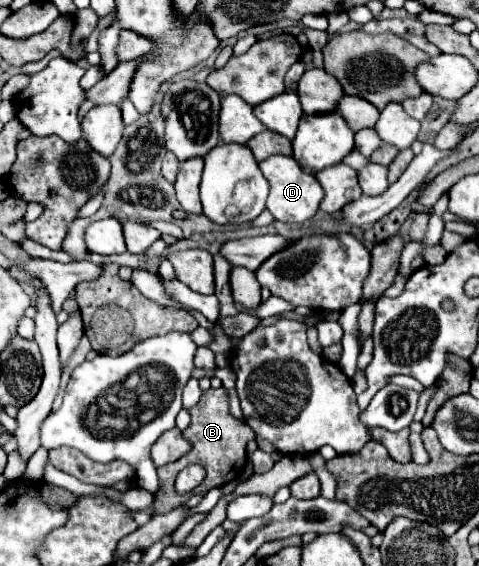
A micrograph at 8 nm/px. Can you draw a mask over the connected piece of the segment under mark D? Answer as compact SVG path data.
M281 155L267 157L265 161L259 163L259 167L271 187L269 197L267 197L267 209L277 221L303 223L303 221L313 219L313 215L317 213L319 203L323 201L323 195L325 195L323 187L319 185L319 181L313 175L303 173L293 157L281 157Z

